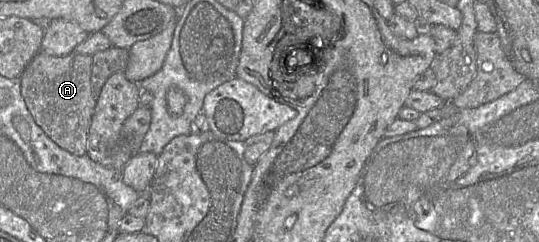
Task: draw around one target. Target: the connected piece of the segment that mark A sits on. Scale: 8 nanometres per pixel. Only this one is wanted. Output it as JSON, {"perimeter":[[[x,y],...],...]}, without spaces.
{"perimeter":[[[39,51],[20,76],[21,95],[36,124],[60,148],[77,156],[87,152],[89,128],[96,105],[91,86],[91,66],[90,55],[72,52],[58,57]]]}

